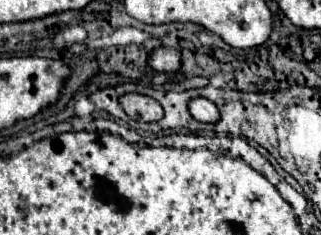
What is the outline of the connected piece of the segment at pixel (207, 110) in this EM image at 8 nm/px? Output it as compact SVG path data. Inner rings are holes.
M196 98L190 102L190 114L198 120L198 122L206 122L206 124L214 124L220 118L218 108L206 100L206 98Z

